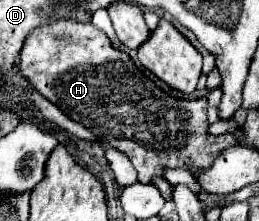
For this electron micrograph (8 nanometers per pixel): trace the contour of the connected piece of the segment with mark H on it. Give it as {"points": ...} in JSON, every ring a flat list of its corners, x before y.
{"points":[[53,20,49,24,37,26,27,34,27,42,19,52,19,72,29,84,39,90,49,102,53,102,71,120,81,122,95,136,99,136,107,146,125,152,137,170,137,180,149,184,153,176,161,176,161,168,185,168,185,160,191,158,199,168,209,168,221,150,235,146,233,134,211,136,207,134,207,100,177,100,161,92,129,58,125,52,117,52,107,34,95,28,91,22,81,24,75,20]]}

